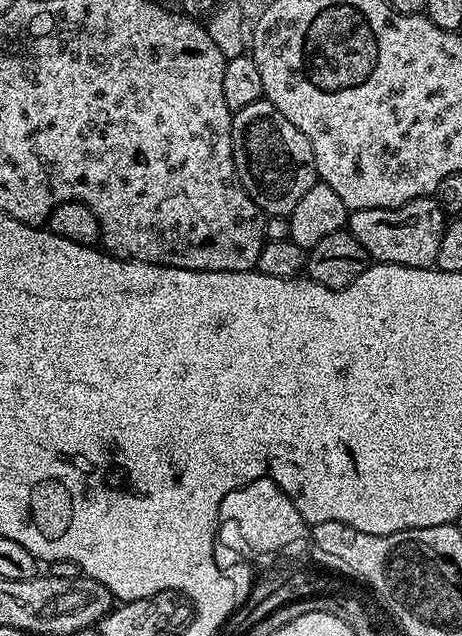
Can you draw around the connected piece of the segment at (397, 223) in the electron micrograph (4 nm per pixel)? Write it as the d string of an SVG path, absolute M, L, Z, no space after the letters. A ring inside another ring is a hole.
M435 197L415 198L398 208L354 210L348 215L346 229L366 248L369 259L399 266L431 267L438 256L446 225L446 215Z

